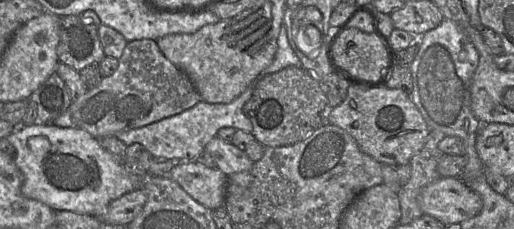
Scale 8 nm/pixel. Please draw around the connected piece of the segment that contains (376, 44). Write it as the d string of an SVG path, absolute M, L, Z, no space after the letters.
M349 27L333 46L336 63L351 75L379 81L385 77L390 63L390 54L382 40L375 34Z

